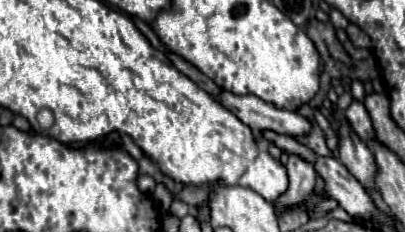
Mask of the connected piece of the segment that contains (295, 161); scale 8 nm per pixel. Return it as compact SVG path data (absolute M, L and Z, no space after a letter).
M290 154L286 168L290 174L290 186L288 186L286 194L282 194L282 198L276 204L278 212L284 212L286 206L306 200L316 186L316 168L312 162L304 160L298 154Z

